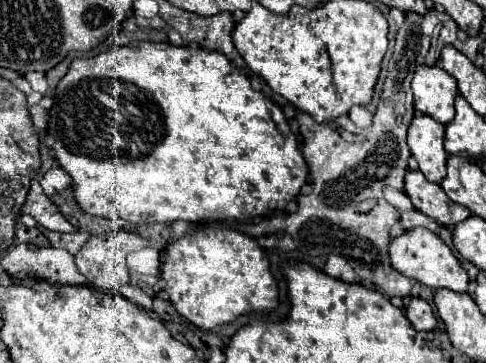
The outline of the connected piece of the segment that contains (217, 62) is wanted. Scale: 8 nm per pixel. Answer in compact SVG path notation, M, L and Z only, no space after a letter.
M137 42L129 46L113 46L107 52L99 52L89 58L75 58L67 74L59 80L53 92L53 106L49 108L49 130L53 138L61 134L51 146L55 160L73 180L73 196L83 212L105 218L123 218L135 224L141 222L201 222L201 220L245 220L251 216L263 216L269 210L285 210L285 206L299 194L307 182L305 158L299 150L299 140L291 132L281 110L265 98L265 94L253 90L247 76L231 68L231 62L217 52L191 46L173 46L169 42Z

